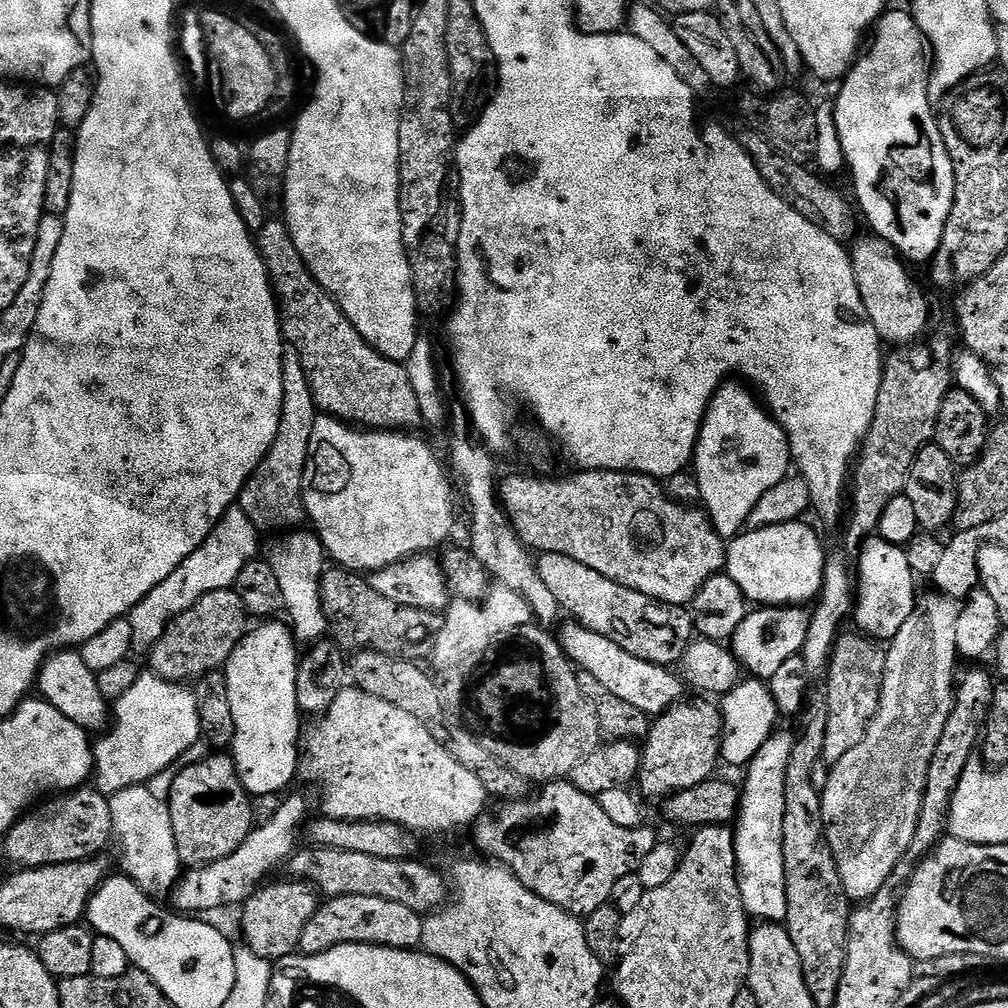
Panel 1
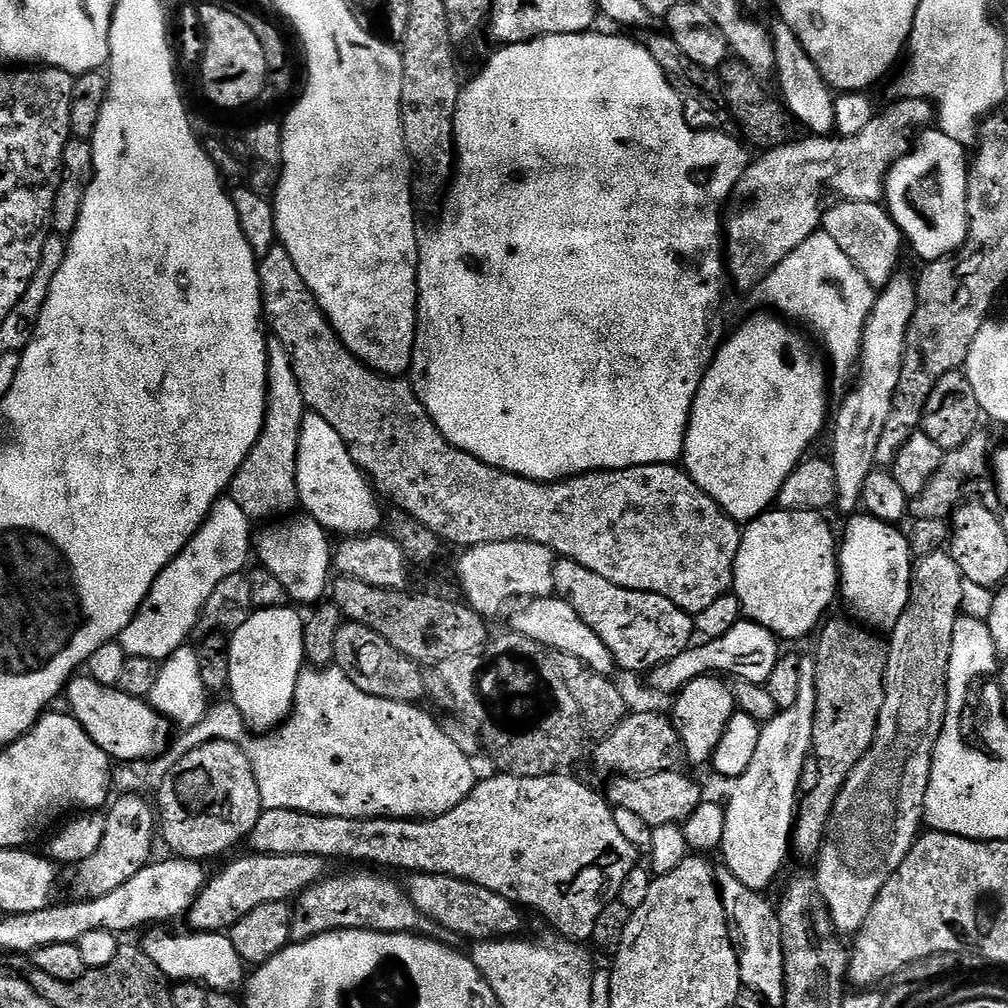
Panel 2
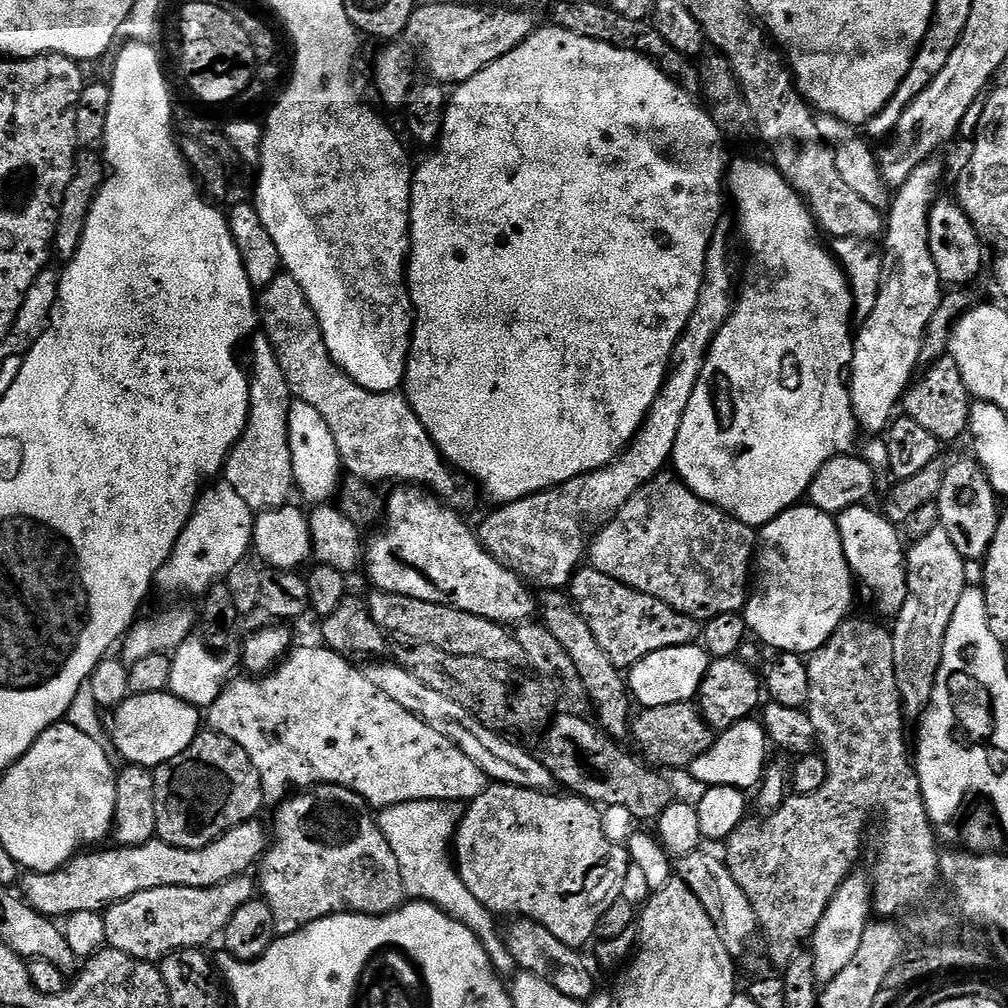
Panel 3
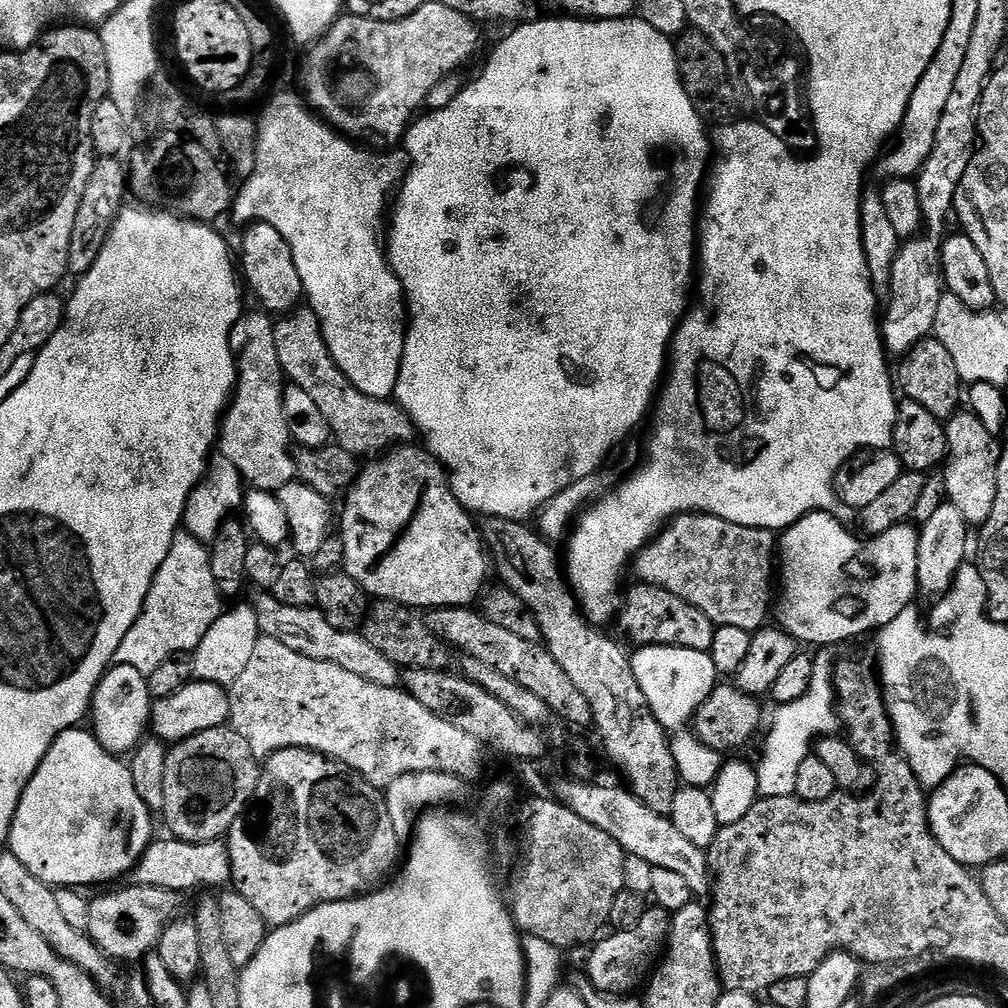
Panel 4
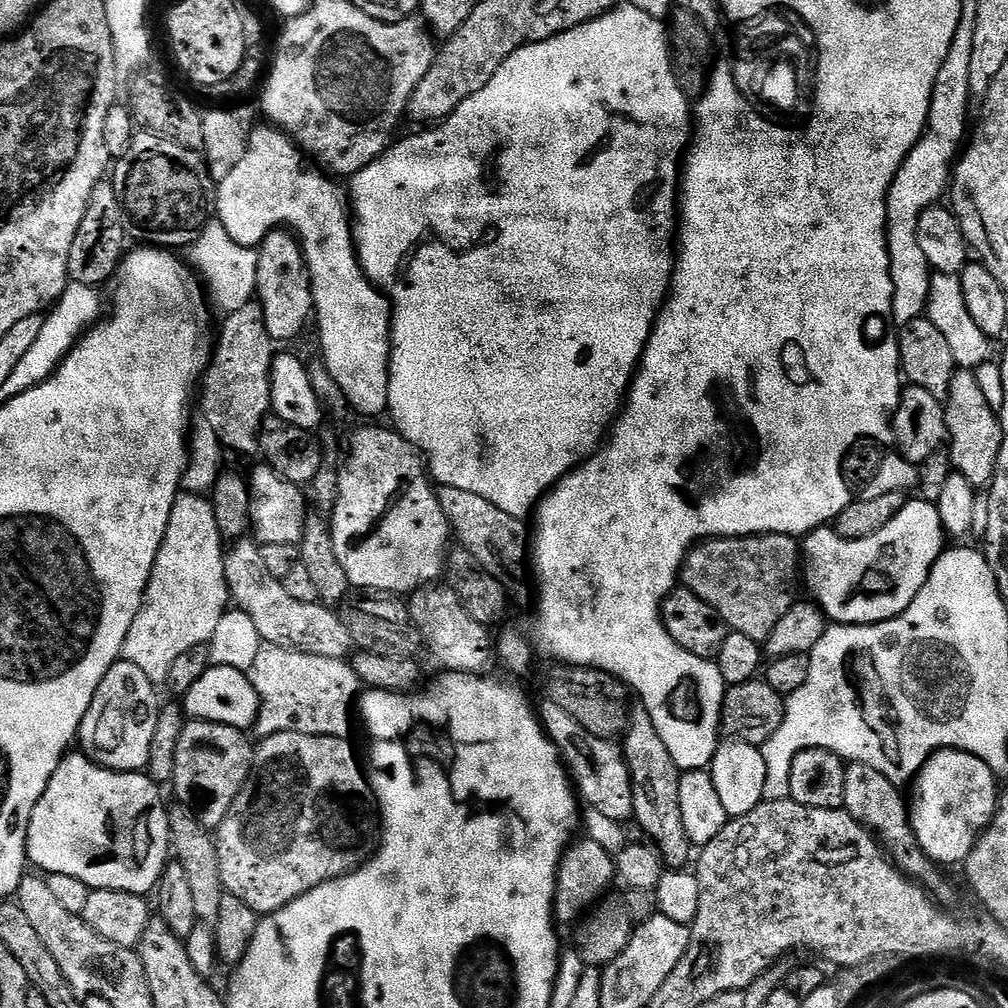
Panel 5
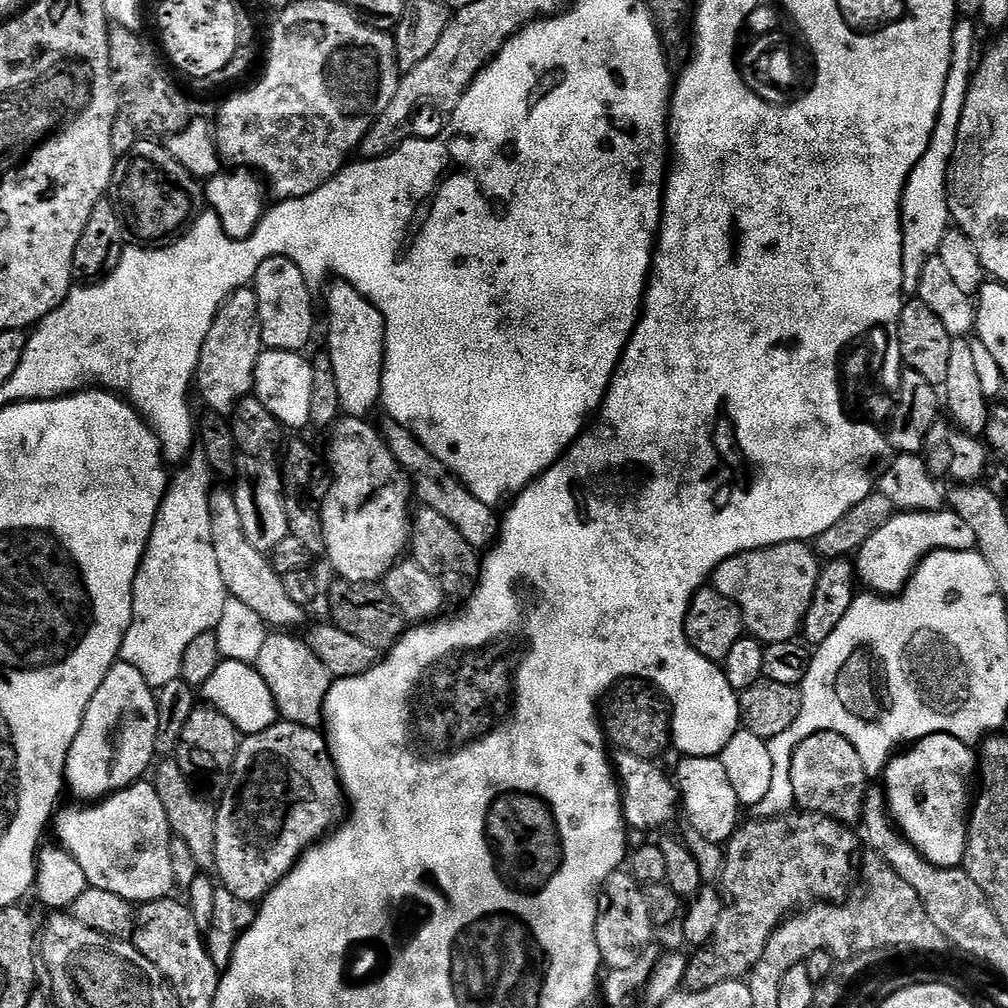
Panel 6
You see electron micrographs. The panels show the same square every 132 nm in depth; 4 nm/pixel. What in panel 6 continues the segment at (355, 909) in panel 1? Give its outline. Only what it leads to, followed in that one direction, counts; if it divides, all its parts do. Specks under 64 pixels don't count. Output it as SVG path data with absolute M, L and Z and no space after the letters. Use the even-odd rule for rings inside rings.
M277 722L266 730L245 735L238 746L232 774L226 780L228 789L220 804L215 805L214 872L218 880L220 875L219 883L228 888L230 894L248 904L255 905L263 900L309 848L319 844L345 819L346 797L336 774L336 764L328 750L325 733L314 729L306 724Z

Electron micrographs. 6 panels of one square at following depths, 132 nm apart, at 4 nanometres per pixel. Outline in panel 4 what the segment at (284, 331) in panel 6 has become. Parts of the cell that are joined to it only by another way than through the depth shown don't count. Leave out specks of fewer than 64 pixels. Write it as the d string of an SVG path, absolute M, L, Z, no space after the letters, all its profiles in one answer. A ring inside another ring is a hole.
M252 222L247 227L244 237L240 240L240 252L244 255L242 276L246 281L247 291L249 288L260 299L259 307L263 311L269 314L287 314L306 296L302 278L298 278L298 266L294 266L294 254L286 238L282 238L282 234L274 230L274 226Z

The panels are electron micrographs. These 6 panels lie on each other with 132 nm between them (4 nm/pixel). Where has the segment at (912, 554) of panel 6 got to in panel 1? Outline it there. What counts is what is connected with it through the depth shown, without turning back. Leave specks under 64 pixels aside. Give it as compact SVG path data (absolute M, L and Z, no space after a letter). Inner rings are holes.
M804 523L744 530L727 545L726 575L738 582L753 605L808 606L819 597L826 547L819 534Z

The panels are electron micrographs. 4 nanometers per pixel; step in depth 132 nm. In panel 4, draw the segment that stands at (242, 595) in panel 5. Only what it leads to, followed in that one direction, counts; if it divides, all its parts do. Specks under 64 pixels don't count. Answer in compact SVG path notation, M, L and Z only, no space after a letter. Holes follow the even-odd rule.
M264 590L254 598L251 597L252 609L258 614L258 626L263 635L278 638L282 646L290 646L298 654L306 654L306 658L314 658L322 662L334 662L334 666L342 666L342 670L350 670L350 674L358 674L358 678L366 678L366 682L374 682L374 686L395 688L401 683L402 669L400 665L386 658L375 646L370 646L359 631L347 632L330 626L319 608L299 608L286 606L274 598L271 591Z

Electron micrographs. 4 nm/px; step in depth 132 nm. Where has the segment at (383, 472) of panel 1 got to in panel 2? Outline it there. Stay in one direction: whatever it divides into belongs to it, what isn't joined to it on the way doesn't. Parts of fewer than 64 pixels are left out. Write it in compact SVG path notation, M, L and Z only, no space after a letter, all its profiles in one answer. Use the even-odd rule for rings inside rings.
M309 411L305 413L298 442L296 481L302 508L317 521L308 516L292 516L263 527L266 529L261 533L259 531L253 539L253 551L255 557L257 555L259 558L257 561L282 582L291 601L302 602L307 606L319 603L330 586L328 578L332 575L334 560L332 542L329 542L322 527L332 532L341 532L339 535L344 538L375 533L379 529L376 527L380 524L381 504L368 477L348 452L308 452L312 428L320 428L321 434L328 436L334 446L341 445L341 438L321 415Z

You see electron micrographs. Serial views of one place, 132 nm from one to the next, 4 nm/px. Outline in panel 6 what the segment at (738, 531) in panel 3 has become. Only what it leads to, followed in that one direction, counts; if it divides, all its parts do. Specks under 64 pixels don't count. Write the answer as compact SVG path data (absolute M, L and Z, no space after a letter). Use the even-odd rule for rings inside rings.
M791 540L726 558L712 573L710 584L718 594L722 594L722 598L735 604L744 619L747 635L767 646L796 640L801 635L804 620L810 610L810 602L814 598L814 590L818 586L821 567L821 561L815 551L805 541Z

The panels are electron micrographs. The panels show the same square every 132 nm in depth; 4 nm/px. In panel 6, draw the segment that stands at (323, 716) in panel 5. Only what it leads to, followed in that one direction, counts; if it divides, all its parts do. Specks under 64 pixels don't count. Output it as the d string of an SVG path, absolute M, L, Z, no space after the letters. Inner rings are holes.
M268 634L262 642L262 651L254 662L256 671L262 674L266 686L276 703L276 711L289 724L311 725L319 721L326 702L326 694L332 688L334 678L326 666L296 634Z

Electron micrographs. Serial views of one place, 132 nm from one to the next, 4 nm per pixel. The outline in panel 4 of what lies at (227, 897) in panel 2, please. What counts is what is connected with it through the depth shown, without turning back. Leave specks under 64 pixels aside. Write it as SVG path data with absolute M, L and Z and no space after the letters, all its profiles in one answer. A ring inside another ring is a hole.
M133 883L132 888L120 888L117 892L108 892L105 896L92 896L88 901L90 906L90 922L88 923L87 934L90 939L97 946L99 946L103 951L105 956L111 958L113 961L119 962L119 960L137 960L137 962L143 961L145 957L149 955L155 949L155 946L158 941L162 938L164 933L164 928L166 925L172 923L173 920L177 919L178 912L176 912L176 907L179 906L181 897L175 892L170 890L162 890L161 888L155 888L154 886L142 886L141 884Z

